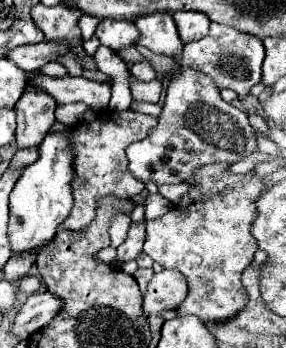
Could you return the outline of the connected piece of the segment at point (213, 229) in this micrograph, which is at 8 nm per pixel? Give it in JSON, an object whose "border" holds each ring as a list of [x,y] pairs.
{"border":[[[220,164],[204,166],[204,170],[188,182],[196,182],[196,186],[172,212],[146,222],[144,252],[164,268],[176,268],[188,278],[190,292],[178,306],[180,316],[192,314],[202,322],[224,320],[230,318],[232,312],[240,312],[246,300],[240,276],[258,250],[258,242],[250,234],[250,224],[256,218],[256,194],[264,192],[266,186],[262,178],[252,176],[252,172],[232,176],[228,168]]]}

